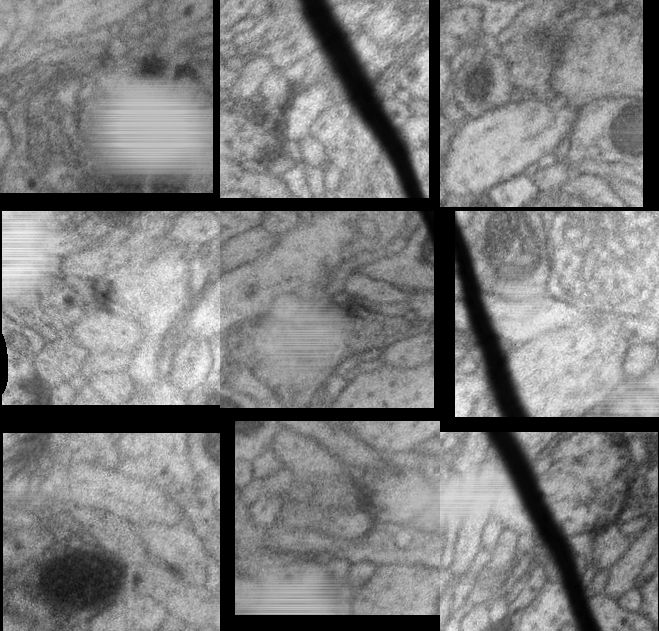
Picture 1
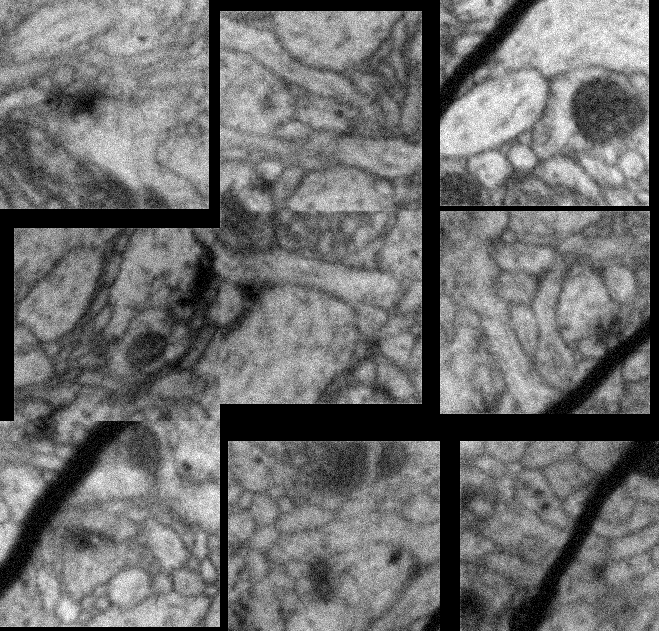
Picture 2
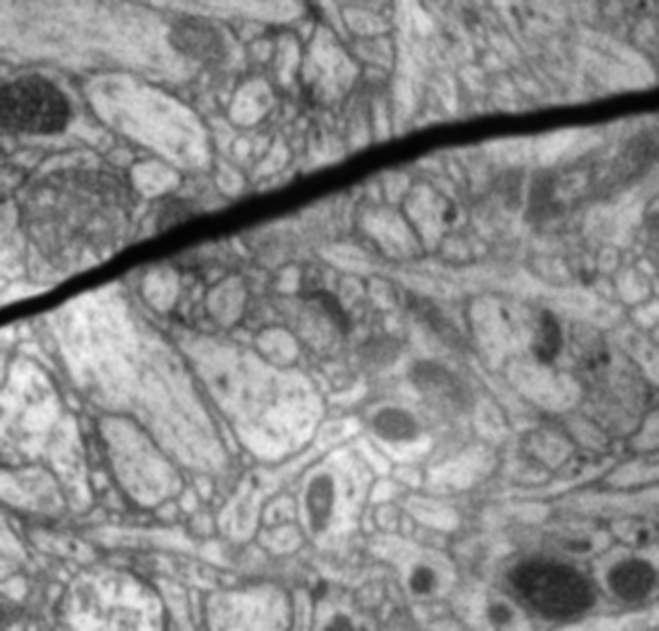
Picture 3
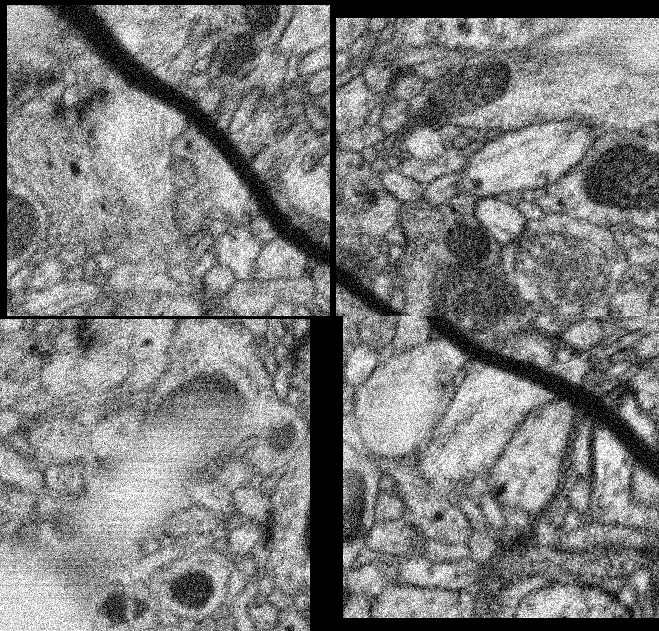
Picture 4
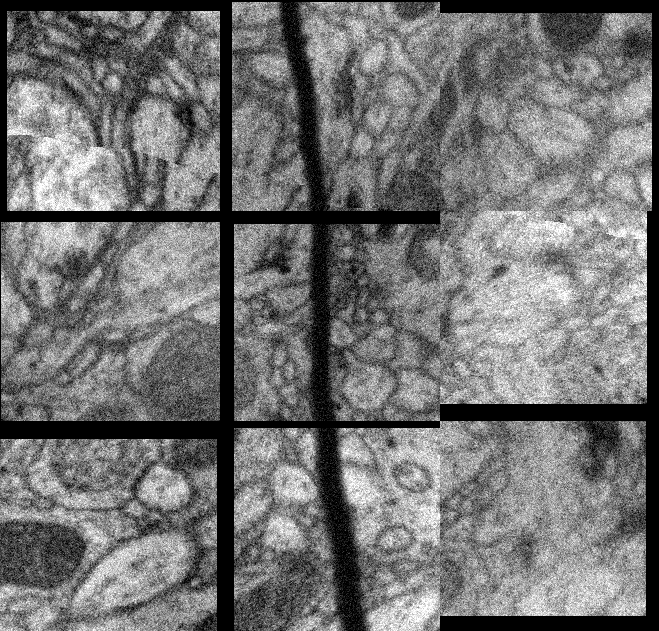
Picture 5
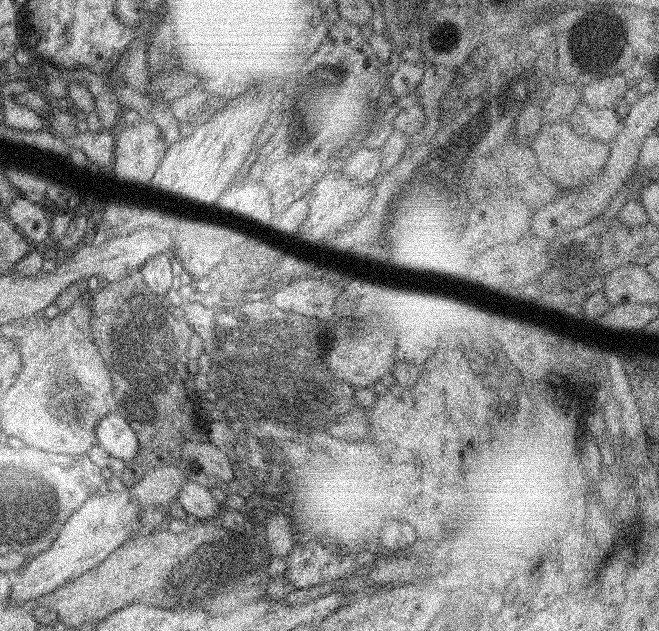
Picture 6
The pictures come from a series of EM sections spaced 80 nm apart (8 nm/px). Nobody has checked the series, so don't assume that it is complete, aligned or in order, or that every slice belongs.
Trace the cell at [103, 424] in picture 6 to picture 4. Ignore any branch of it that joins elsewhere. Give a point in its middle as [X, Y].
[504, 221]

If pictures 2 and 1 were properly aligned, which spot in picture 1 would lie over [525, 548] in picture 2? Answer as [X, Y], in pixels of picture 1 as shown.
[67, 501]

